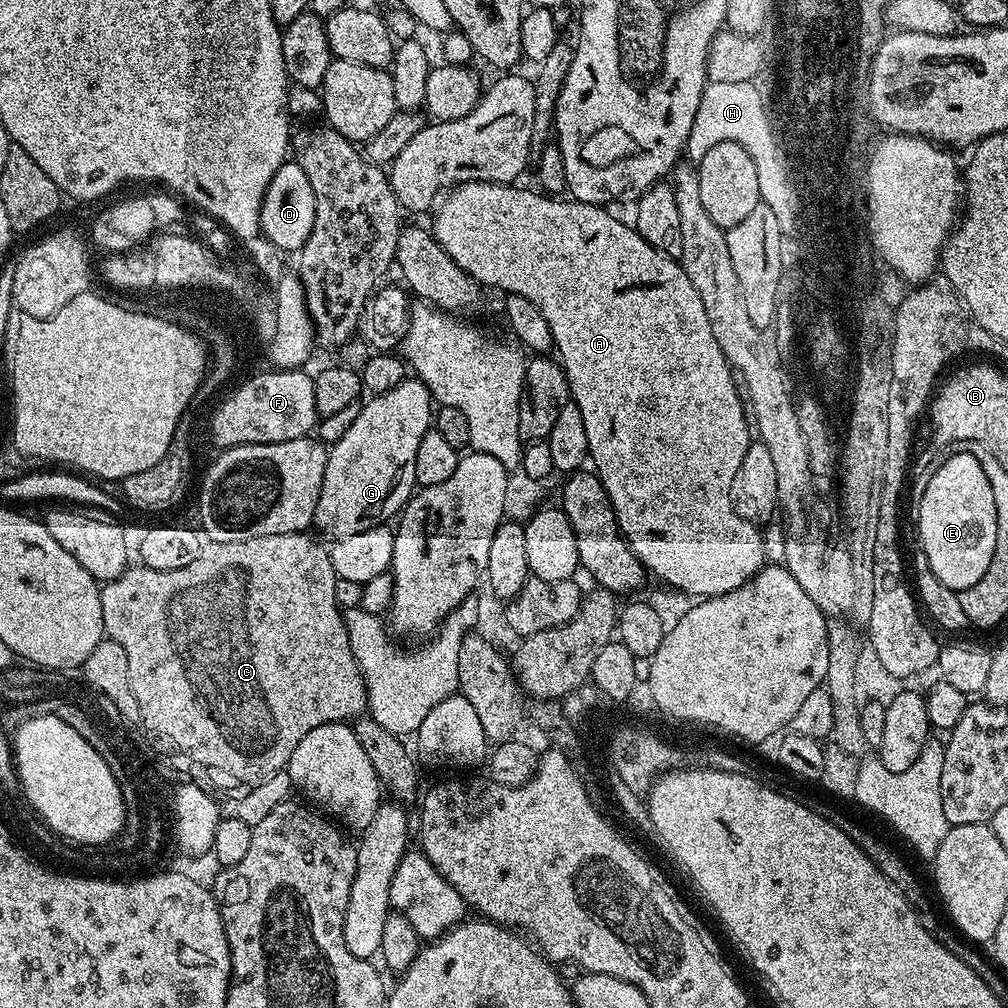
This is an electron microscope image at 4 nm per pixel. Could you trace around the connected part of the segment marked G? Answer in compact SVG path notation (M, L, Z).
M409 378L404 380L398 386L394 386L394 390L390 390L386 394L382 394L381 396L372 396L369 399L369 404L366 403L361 407L360 413L358 414L358 418L354 418L354 426L350 426L350 430L346 430L346 434L342 434L342 438L338 438L338 442L331 447L328 448L328 461L326 462L326 474L322 478L322 490L318 494L318 506L314 510L314 518L312 519L312 523L314 525L315 531L317 533L325 532L326 535L332 536L331 538L339 538L341 536L349 536L350 534L358 534L362 530L366 530L367 528L373 528L376 524L383 524L385 522L391 521L391 516L395 517L397 513L403 509L404 505L408 503L410 497L413 495L414 489L417 487L416 483L416 475L414 474L414 454L418 454L418 445L422 442L422 438L429 432L429 430L433 427L434 424L434 401L432 399L431 390L427 388L427 386L423 383L422 380L417 378Z

